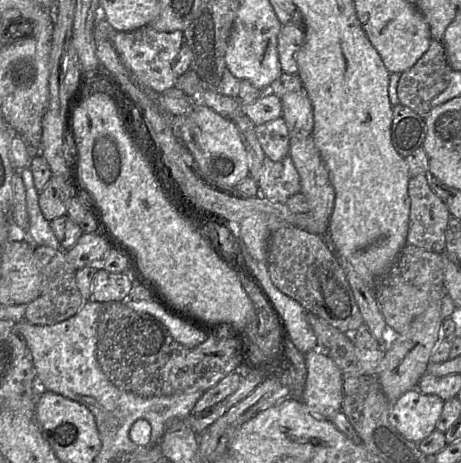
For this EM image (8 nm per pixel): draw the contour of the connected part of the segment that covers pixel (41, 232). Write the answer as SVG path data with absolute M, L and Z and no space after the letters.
M30 168L19 171L26 189L26 207L29 217L29 228L26 238L35 246L48 246L53 249L62 249L50 223L44 217L39 206L39 193L35 187L33 174Z

